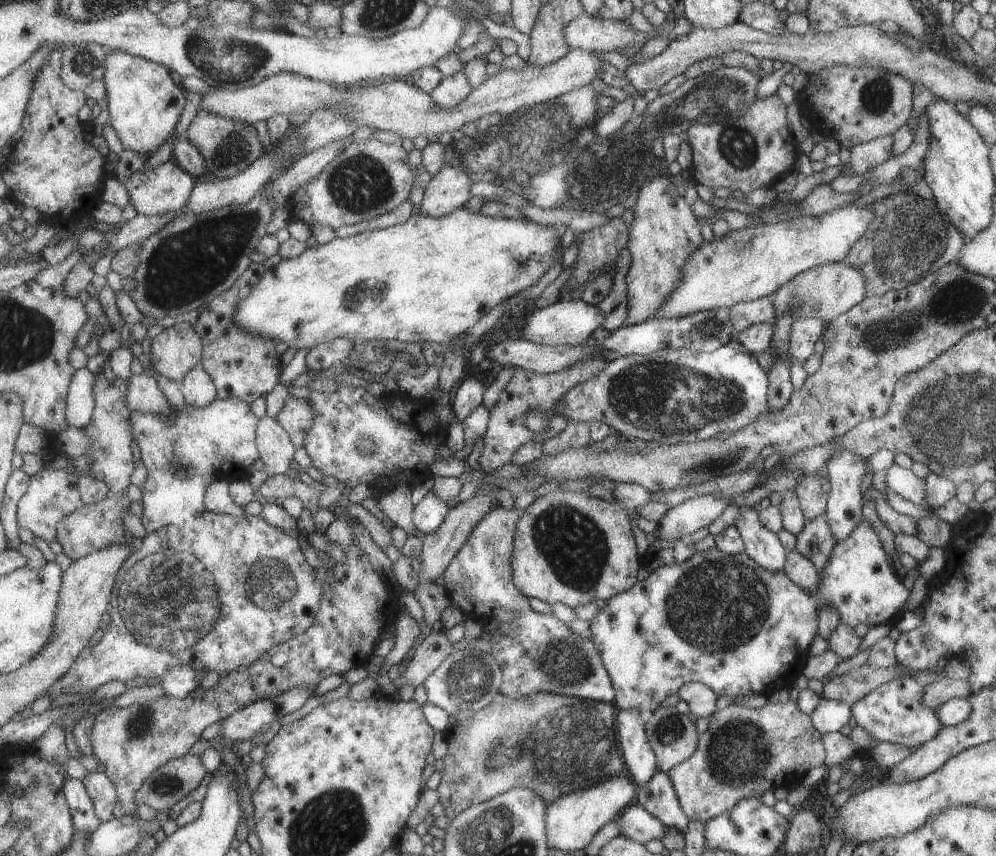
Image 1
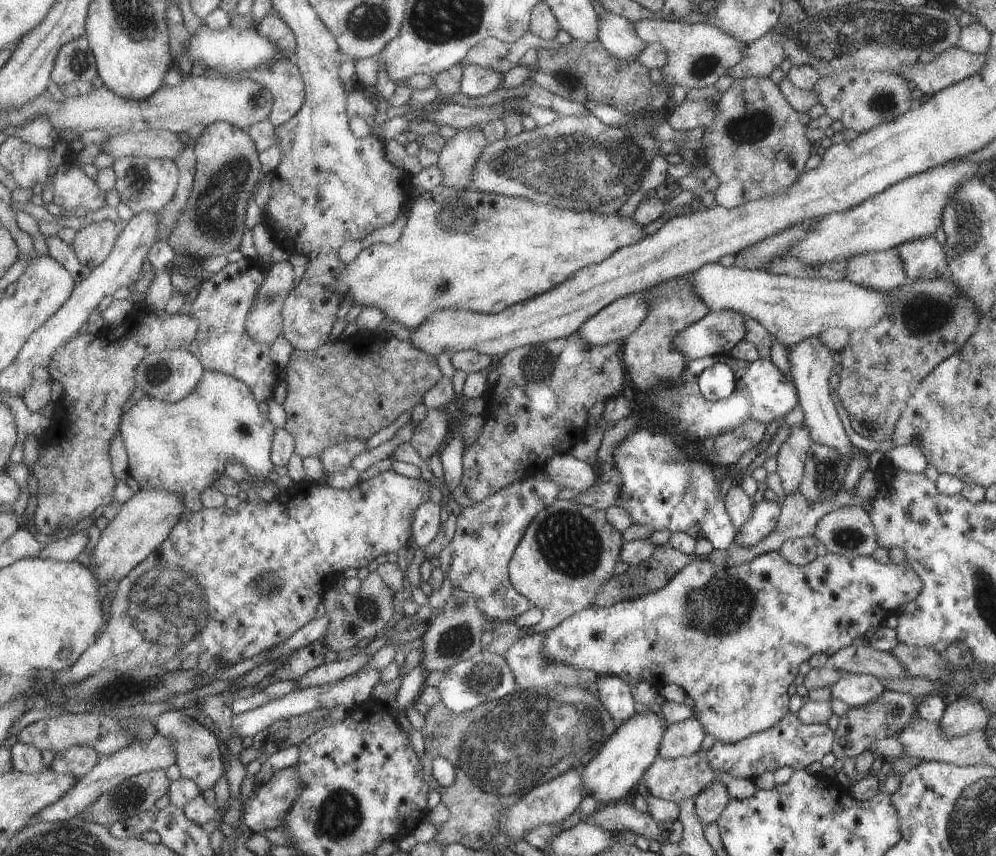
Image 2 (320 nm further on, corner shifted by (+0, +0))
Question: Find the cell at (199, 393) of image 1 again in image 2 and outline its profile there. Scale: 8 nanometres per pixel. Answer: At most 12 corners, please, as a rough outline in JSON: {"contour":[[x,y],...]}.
{"contour":[[189,349],[147,355],[136,386],[171,403],[187,398],[206,373]]}

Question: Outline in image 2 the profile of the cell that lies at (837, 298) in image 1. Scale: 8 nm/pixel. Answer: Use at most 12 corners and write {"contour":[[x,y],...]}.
{"contour":[[898,250],[849,257],[844,279],[888,293],[909,282]]}

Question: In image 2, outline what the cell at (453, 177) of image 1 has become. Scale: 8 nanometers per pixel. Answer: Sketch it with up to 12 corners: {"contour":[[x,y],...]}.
{"contour":[[482,128],[457,129],[438,152],[441,185],[472,188],[487,140]]}

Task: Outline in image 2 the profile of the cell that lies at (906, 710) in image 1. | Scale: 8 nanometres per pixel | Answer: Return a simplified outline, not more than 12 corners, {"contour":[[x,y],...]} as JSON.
{"contour":[[843,675],[830,698],[860,707],[884,693],[873,675]]}

